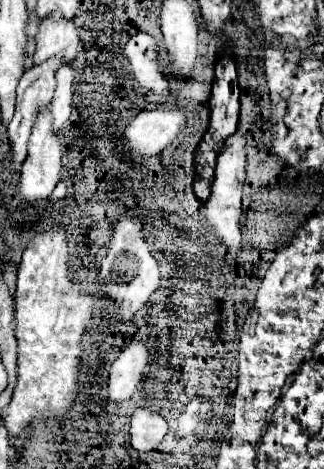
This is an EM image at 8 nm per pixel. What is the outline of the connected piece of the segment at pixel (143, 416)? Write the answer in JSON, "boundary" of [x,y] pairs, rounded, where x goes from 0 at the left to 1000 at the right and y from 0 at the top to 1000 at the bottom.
{"boundary":[[[420,872],[401,889],[401,949],[426,962],[426,966],[463,966],[475,962],[500,936],[519,923],[519,902],[457,876],[457,872]]]}

